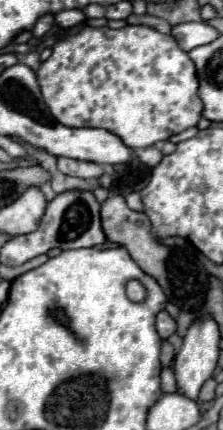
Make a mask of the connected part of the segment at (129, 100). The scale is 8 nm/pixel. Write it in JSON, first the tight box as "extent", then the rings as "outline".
{"extent":[36,26,204,148],"outline":[[[84,26],[80,32],[60,38],[52,46],[48,60],[36,72],[42,96],[52,116],[70,128],[104,128],[124,140],[130,148],[146,148],[192,128],[202,118],[204,104],[198,96],[196,66],[170,34],[160,34],[150,26],[130,26],[112,30],[108,26]]]}

